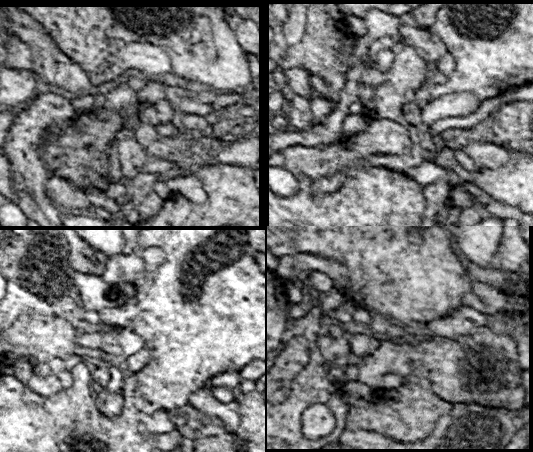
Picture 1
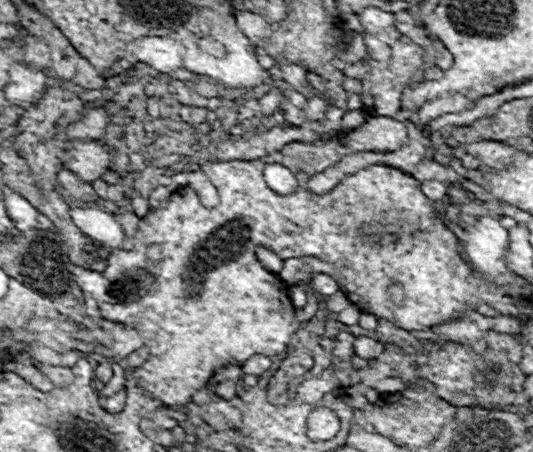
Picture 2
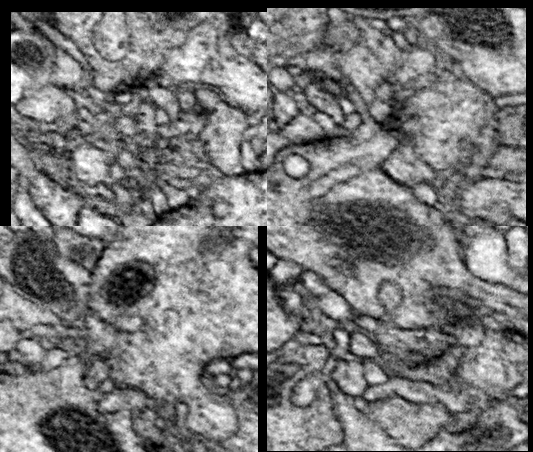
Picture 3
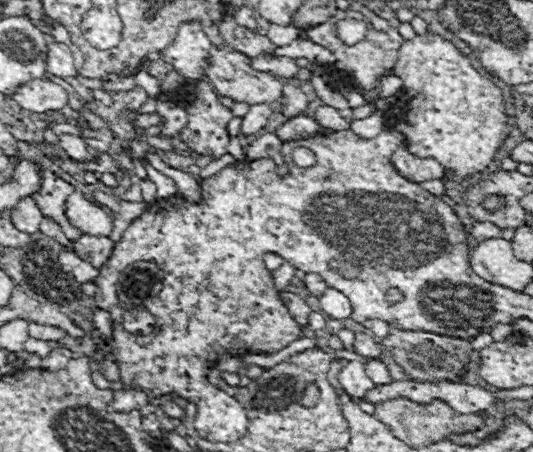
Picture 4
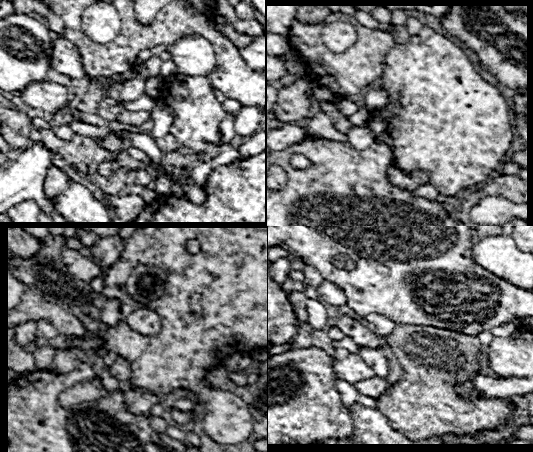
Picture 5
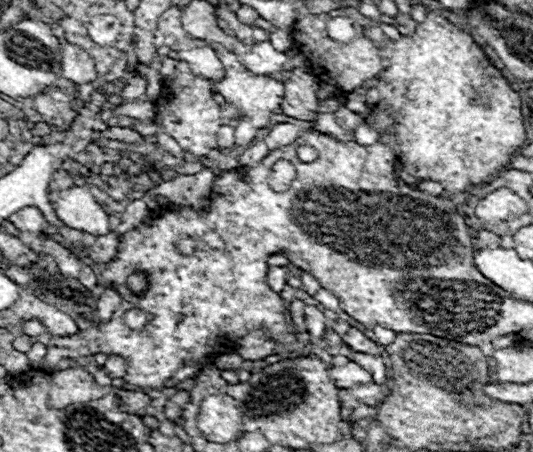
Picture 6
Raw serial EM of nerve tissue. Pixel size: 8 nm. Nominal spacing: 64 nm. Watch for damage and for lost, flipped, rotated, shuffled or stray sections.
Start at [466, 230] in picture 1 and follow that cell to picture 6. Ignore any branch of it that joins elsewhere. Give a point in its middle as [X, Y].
[520, 278]

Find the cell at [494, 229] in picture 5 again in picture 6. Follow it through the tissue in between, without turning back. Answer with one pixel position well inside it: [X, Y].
[487, 241]

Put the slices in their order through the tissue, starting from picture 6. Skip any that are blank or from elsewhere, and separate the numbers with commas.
6, 5, 4, 3, 2, 1

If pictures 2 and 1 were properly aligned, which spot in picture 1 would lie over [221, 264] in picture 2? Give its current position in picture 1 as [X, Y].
[219, 268]

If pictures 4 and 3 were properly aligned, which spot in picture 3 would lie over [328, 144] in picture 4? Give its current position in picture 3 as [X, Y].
[321, 151]

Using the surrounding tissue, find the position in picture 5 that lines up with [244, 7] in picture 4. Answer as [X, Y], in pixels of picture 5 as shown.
[242, 2]

